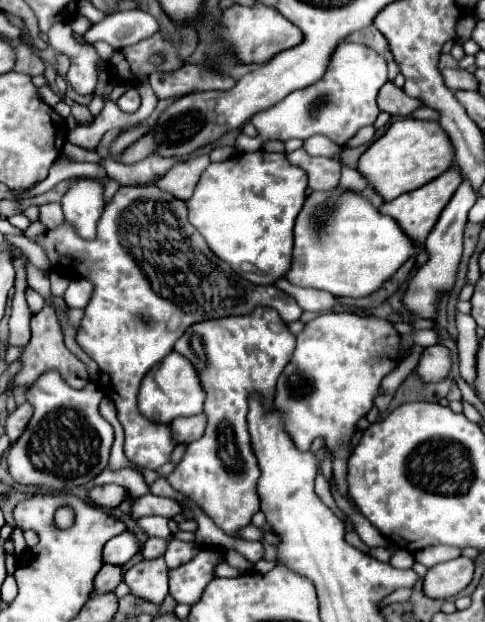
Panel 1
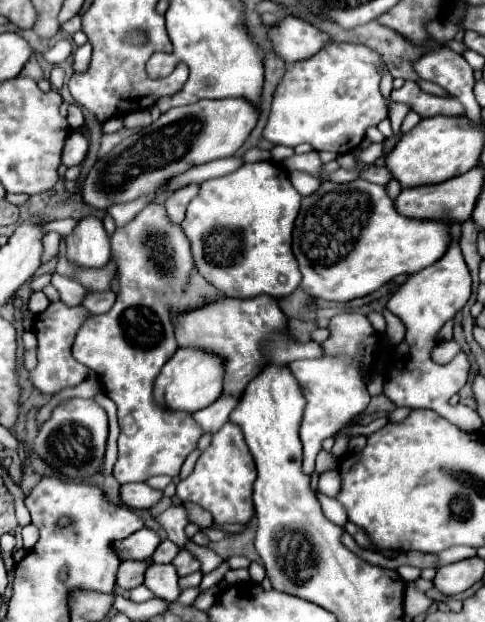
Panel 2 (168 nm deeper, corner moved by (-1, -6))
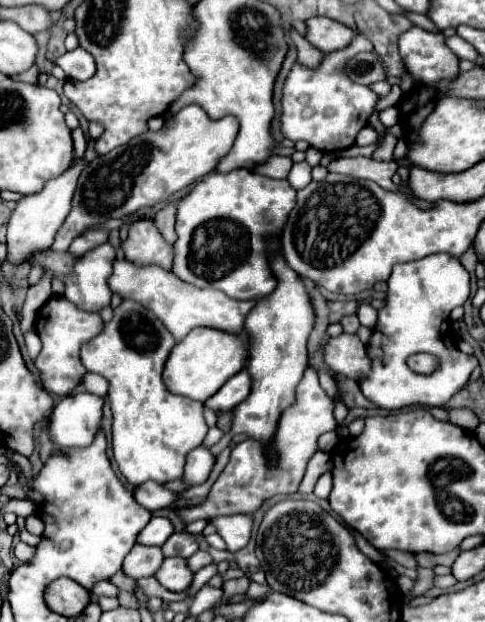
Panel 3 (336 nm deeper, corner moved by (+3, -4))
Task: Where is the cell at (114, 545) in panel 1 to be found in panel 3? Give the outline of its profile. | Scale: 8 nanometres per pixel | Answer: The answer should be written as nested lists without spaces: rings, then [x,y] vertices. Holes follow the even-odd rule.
[[[151,518],[149,524],[139,532],[137,542],[143,546],[161,546],[173,534],[173,526],[167,518]]]

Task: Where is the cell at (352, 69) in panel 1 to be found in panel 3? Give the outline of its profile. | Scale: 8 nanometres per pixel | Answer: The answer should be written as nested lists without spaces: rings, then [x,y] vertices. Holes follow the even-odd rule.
[[[357,36],[349,46],[325,54],[317,68],[309,68],[297,62],[291,68],[283,86],[281,134],[293,142],[305,140],[321,152],[337,152],[353,146],[357,132],[373,114],[379,96],[373,90],[369,90],[369,86],[355,84],[347,76],[345,68],[347,68],[347,60],[351,60],[355,54],[371,52],[371,50],[373,50],[371,42],[367,38]]]

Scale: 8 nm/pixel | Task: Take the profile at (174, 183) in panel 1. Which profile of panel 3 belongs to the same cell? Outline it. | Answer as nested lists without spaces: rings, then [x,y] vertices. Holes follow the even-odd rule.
[[[179,200],[169,202],[169,204],[167,204],[163,210],[159,210],[159,214],[155,216],[155,224],[157,224],[157,228],[161,230],[163,238],[169,238],[169,244],[173,244],[173,242],[177,240],[177,234],[175,234],[177,204],[179,204]]]

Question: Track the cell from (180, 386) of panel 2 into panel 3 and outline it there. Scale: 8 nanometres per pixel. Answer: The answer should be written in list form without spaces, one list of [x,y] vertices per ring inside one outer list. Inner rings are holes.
[[[191,330],[181,342],[177,342],[165,362],[163,384],[171,394],[189,396],[191,400],[205,402],[211,398],[233,374],[243,370],[247,360],[247,336],[233,338],[233,334],[221,334],[221,330]]]

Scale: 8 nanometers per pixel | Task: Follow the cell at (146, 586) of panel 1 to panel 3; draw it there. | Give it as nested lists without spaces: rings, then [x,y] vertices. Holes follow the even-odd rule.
[[[165,558],[155,578],[163,588],[171,592],[185,592],[191,584],[193,572],[189,572],[185,558]]]

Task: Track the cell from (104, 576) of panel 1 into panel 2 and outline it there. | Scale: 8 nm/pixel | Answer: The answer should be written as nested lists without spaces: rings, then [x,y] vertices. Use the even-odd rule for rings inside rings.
[[[125,560],[125,562],[121,562],[119,572],[117,572],[117,586],[135,588],[135,586],[143,584],[147,566],[149,564],[145,560]]]

